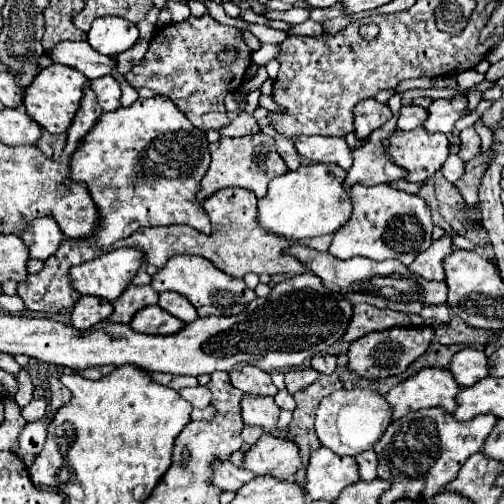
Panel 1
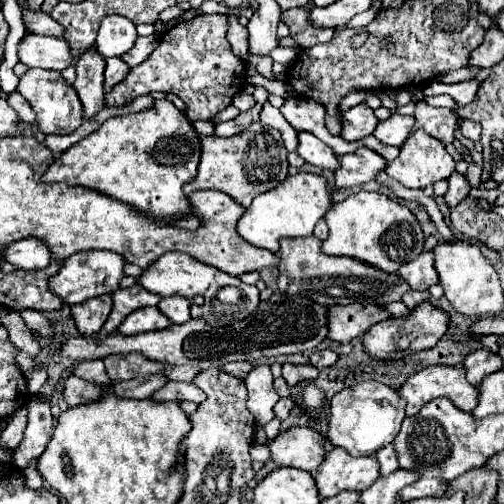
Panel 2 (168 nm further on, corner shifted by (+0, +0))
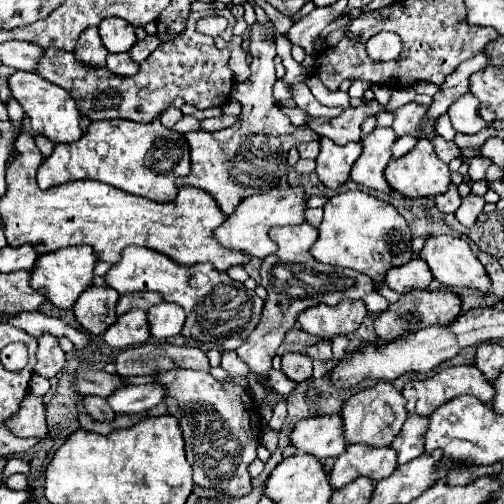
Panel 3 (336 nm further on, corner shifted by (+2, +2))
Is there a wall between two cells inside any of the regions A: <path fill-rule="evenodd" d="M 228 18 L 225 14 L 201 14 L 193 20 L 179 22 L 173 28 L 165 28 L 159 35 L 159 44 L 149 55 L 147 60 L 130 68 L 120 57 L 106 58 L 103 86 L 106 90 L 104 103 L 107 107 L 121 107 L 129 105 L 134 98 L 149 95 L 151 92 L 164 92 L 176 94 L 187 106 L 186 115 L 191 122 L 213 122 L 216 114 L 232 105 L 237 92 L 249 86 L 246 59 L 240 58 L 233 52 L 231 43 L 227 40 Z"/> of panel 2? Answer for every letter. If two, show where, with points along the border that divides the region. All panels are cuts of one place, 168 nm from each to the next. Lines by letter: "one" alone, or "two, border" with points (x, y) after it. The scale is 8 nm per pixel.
A: two, border (130, 68), (123, 79), (107, 92)

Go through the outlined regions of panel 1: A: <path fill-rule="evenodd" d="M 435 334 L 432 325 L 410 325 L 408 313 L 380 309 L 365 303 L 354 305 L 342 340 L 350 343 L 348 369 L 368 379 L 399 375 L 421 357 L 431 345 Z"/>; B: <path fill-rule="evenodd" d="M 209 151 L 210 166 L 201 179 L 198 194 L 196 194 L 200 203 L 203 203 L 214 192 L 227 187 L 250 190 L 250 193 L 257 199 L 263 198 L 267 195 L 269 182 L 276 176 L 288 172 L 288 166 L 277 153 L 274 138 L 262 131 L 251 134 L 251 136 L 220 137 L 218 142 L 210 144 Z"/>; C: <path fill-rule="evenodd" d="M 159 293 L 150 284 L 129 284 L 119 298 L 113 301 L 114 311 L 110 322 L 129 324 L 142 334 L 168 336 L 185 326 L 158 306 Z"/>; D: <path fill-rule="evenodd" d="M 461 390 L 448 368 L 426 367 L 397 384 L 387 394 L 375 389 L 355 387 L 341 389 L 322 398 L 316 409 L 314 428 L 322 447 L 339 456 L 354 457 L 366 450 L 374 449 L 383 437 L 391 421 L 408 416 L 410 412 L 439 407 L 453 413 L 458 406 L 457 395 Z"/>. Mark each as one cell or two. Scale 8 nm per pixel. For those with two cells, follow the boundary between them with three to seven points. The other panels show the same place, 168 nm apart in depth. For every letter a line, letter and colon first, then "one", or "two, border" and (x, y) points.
A: two, border (409, 325), (391, 325), (384, 329), (371, 331), (350, 343)
B: one
C: two, border (157, 305), (151, 304), (143, 307), (130, 320), (130, 323)
D: two, border (384, 394), (385, 399), (391, 406), (392, 420)

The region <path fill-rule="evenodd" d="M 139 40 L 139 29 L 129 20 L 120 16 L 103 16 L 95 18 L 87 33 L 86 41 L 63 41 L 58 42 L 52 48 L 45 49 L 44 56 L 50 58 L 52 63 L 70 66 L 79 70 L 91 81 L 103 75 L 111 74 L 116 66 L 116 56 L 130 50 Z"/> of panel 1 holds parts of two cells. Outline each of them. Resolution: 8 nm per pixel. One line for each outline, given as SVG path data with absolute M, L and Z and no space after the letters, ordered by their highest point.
M120 16L95 18L87 33L87 43L107 57L130 50L139 40L139 29Z
M87 41L58 42L52 48L45 49L44 56L50 58L52 63L79 70L91 81L94 78L111 74L111 70L116 66L114 57L107 57L97 52Z

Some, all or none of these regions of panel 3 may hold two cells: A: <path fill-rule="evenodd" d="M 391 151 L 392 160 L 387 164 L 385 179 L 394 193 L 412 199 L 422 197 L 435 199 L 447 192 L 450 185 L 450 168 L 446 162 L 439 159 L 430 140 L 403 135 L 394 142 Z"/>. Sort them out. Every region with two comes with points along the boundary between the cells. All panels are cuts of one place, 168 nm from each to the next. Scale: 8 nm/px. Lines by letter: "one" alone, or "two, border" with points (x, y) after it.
A: two, border (419, 139), (411, 149), (392, 159)

